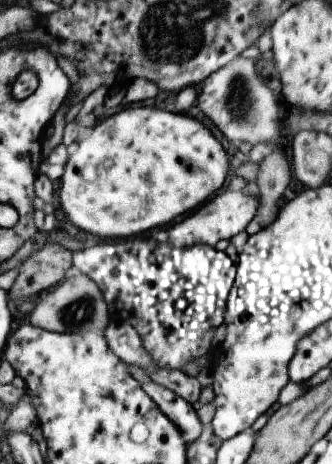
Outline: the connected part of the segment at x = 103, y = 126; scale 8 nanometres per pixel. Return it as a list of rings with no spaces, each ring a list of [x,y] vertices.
[[[127,106],[121,112],[99,120],[86,138],[76,141],[70,148],[58,188],[59,206],[75,228],[105,240],[125,240],[153,228],[163,228],[204,205],[225,187],[225,180],[230,176],[228,168],[225,150],[189,113]]]

